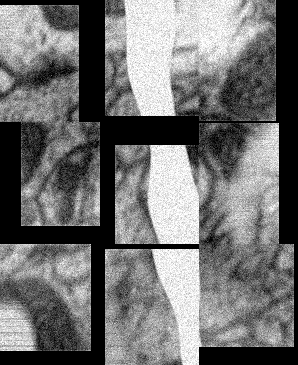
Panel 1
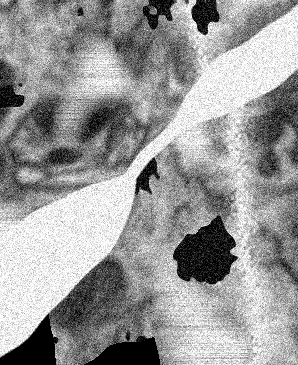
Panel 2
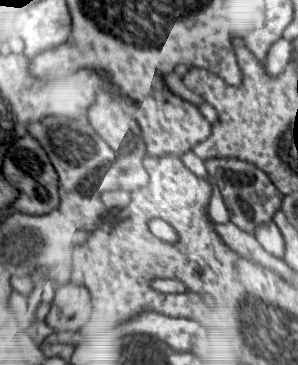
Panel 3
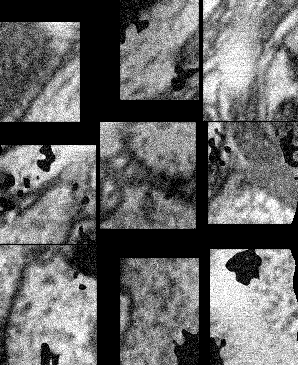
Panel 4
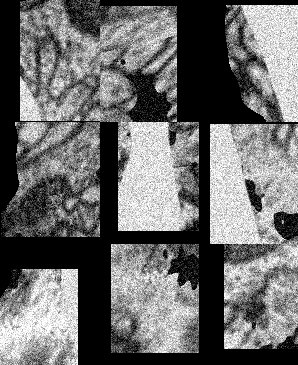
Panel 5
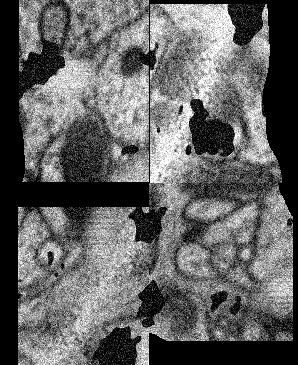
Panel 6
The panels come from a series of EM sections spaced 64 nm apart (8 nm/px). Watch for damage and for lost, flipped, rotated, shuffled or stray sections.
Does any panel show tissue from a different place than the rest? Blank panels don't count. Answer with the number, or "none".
4

